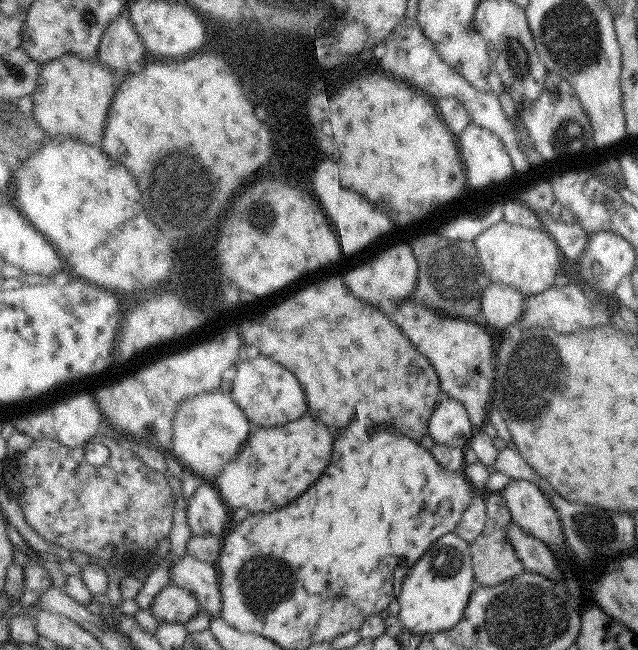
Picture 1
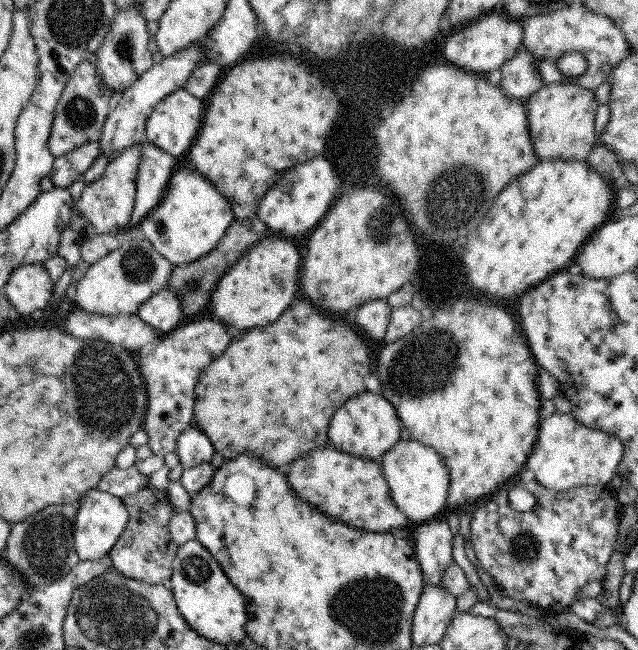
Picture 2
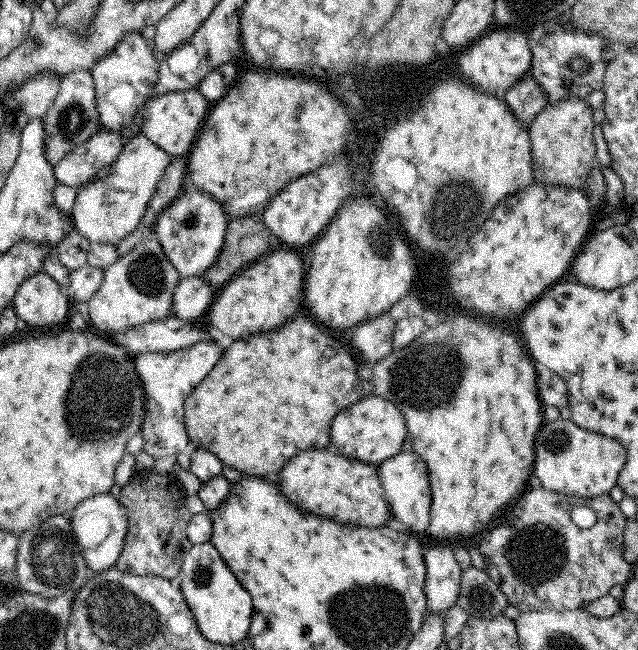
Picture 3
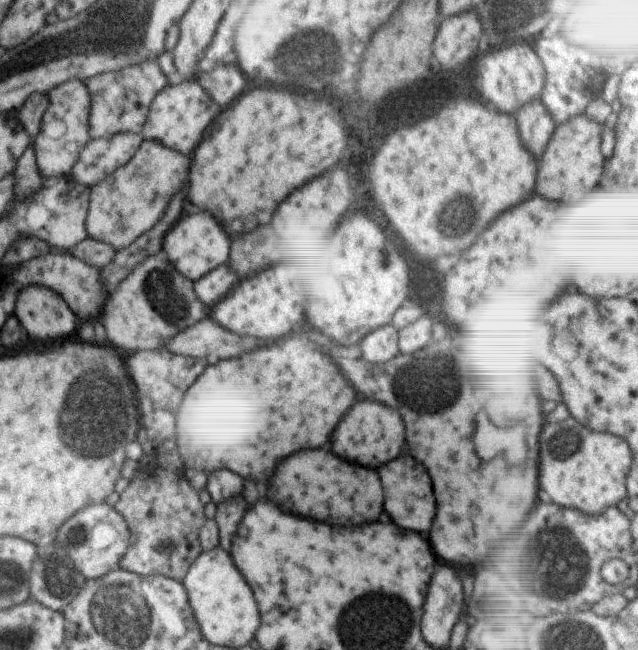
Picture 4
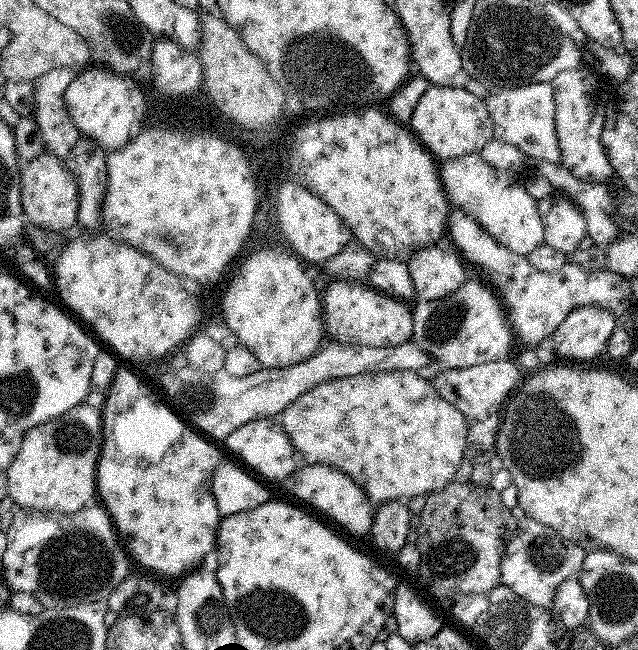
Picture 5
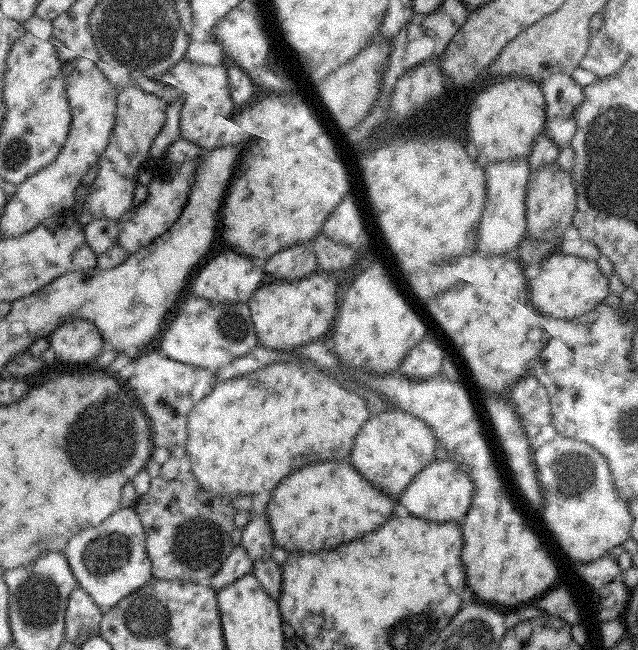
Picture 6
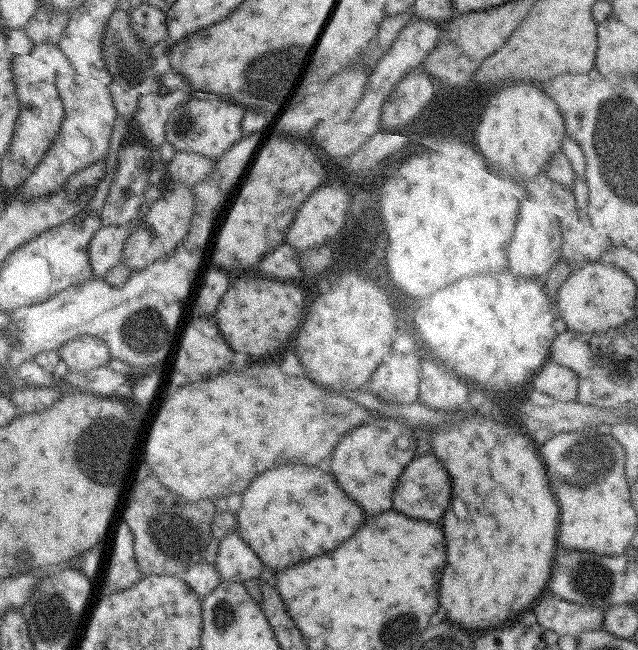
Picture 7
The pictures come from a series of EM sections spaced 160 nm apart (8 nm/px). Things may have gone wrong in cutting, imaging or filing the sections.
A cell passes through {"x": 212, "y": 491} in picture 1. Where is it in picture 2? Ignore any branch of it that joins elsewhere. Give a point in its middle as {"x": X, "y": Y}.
{"x": 434, "y": 543}

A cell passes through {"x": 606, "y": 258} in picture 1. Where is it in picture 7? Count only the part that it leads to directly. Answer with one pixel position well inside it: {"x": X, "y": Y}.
{"x": 88, "y": 353}

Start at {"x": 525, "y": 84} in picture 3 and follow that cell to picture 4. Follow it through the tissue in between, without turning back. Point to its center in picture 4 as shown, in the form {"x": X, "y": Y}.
{"x": 535, "y": 124}

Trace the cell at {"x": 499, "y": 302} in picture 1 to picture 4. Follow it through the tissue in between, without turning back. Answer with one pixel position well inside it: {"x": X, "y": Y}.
{"x": 210, "y": 290}

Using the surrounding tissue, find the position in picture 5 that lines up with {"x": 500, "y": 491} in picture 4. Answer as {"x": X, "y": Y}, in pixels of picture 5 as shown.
{"x": 146, "y": 480}

